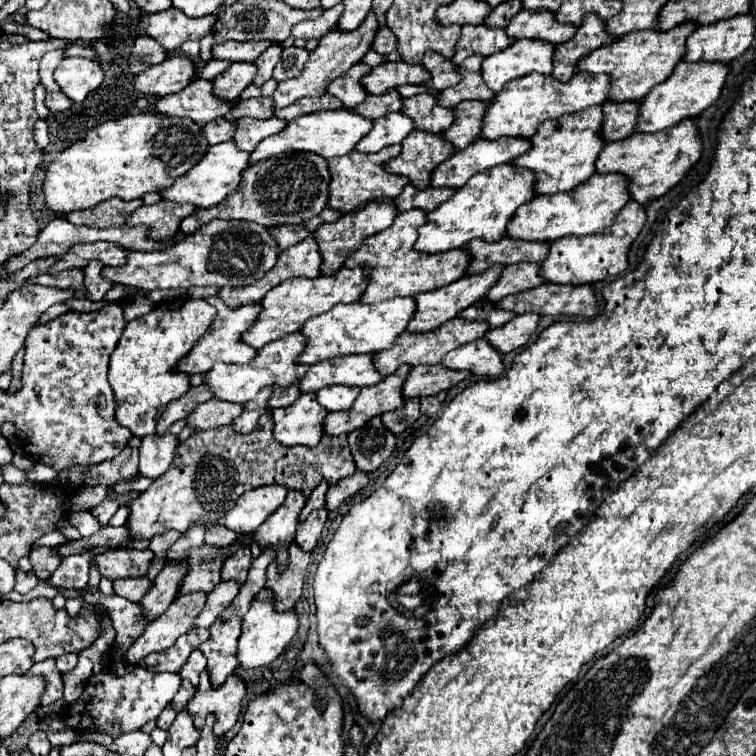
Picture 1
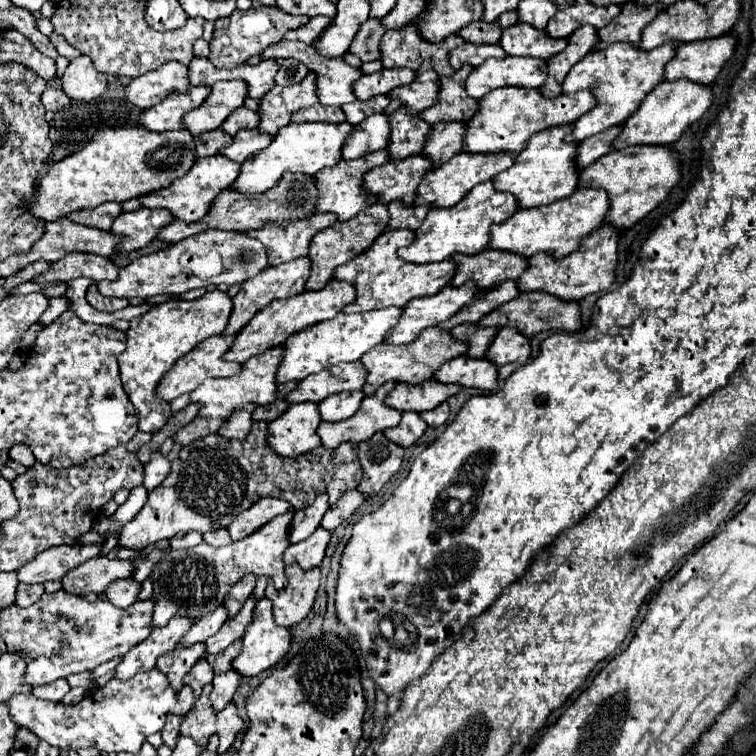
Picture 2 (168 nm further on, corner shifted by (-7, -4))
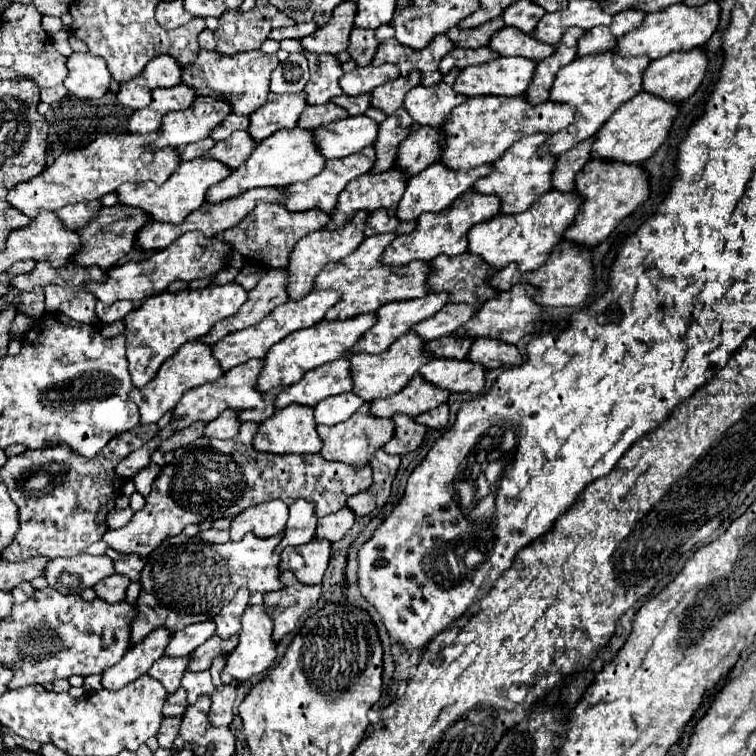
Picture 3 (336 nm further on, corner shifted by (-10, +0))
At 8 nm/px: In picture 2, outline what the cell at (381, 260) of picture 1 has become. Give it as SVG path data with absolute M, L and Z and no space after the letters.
M387 229L373 241L369 249L365 249L361 255L351 259L351 263L345 263L333 271L331 279L349 281L355 285L355 291L357 291L355 301L347 305L343 313L365 313L365 311L383 309L383 307L405 307L411 299L435 295L445 285L449 285L449 281L453 279L457 271L457 265L451 263L449 259L439 263L417 265L397 257L397 249L407 247L413 241L415 241L415 233L411 229Z

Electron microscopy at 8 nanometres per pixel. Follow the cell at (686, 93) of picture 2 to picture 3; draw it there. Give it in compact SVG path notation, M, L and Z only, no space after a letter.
M648 91L638 93L634 99L624 103L596 133L596 143L592 147L592 159L614 159L624 163L644 163L650 159L656 149L666 141L670 127L674 119L680 113L678 103L670 103L658 95L652 95Z

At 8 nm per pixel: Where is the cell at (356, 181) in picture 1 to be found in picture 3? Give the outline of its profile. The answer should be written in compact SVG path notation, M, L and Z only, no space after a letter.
M366 147L360 153L354 153L350 157L342 157L342 159L330 159L326 161L326 169L322 173L318 173L316 177L312 177L306 183L298 183L298 185L290 185L288 189L288 199L284 201L284 207L290 211L308 211L308 209L322 209L326 213L332 213L336 209L338 203L338 195L342 193L342 189L354 179L360 177L362 173L368 173L374 167L376 161L376 149L374 147Z

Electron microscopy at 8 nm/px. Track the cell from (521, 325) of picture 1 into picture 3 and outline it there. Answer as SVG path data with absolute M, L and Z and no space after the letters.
M478 337L470 349L468 359L482 363L486 369L496 369L502 365L520 365L524 361L516 345L492 337Z

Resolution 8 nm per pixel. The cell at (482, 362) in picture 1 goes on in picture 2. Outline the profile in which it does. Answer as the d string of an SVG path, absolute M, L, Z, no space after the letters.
M453 357L435 371L435 381L439 383L457 383L461 387L475 387L493 391L497 389L497 367L487 359L473 357Z

